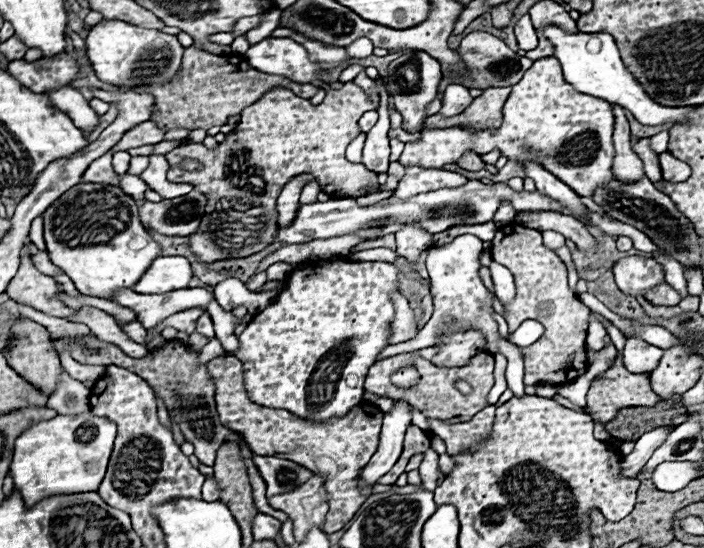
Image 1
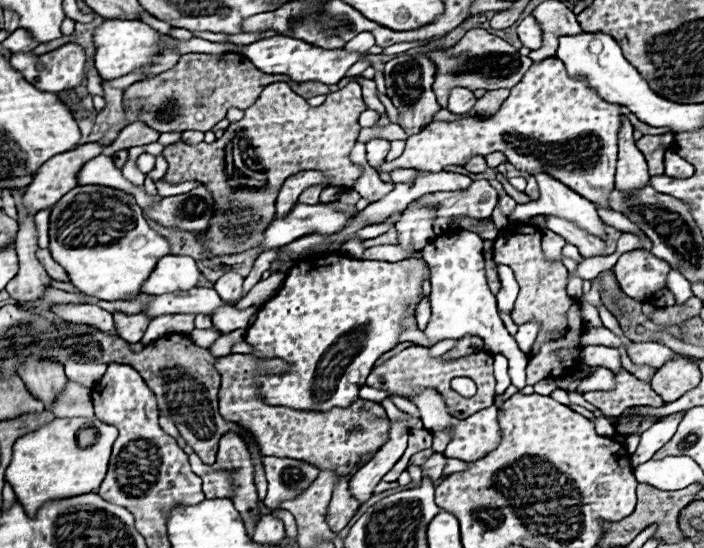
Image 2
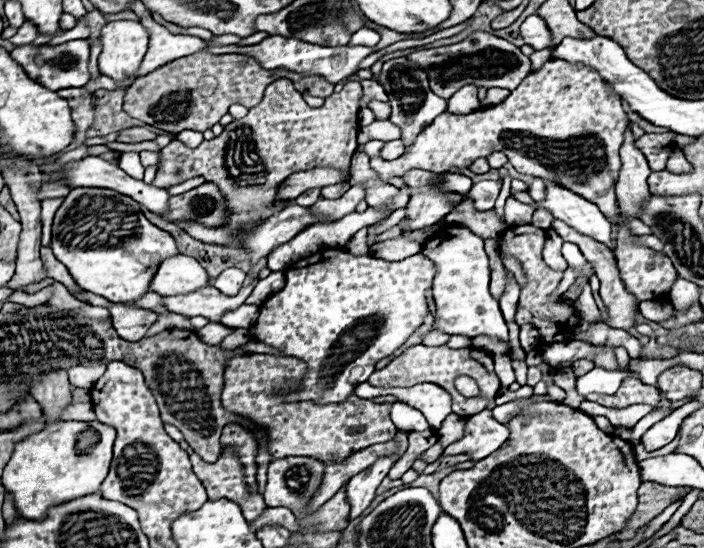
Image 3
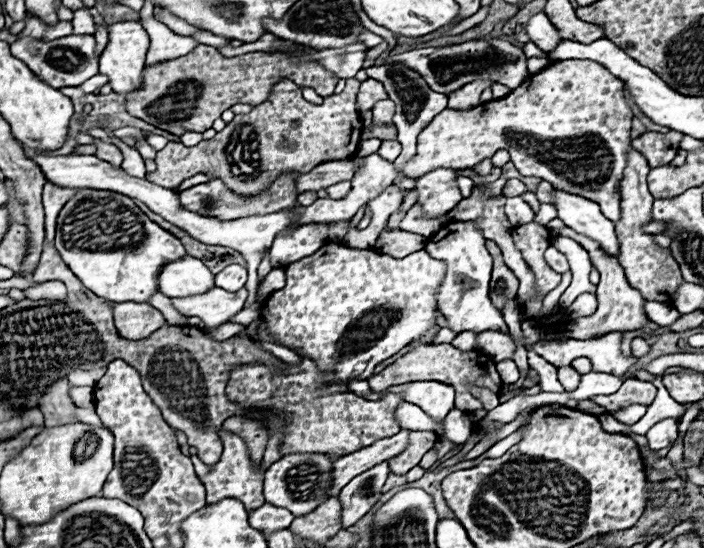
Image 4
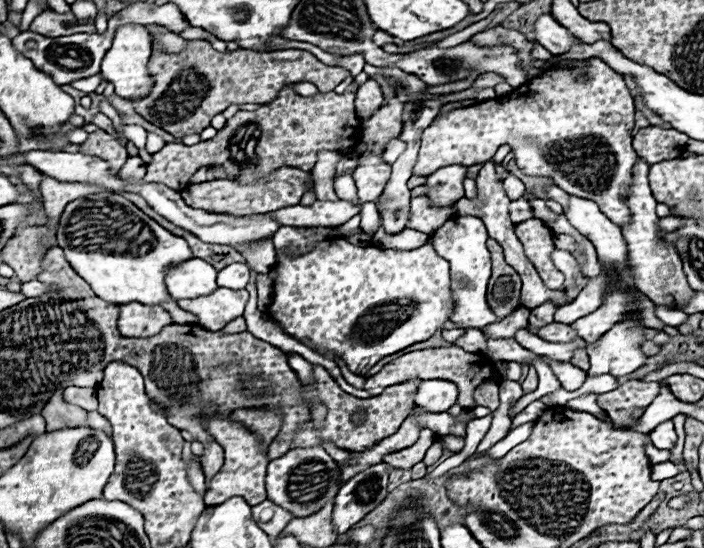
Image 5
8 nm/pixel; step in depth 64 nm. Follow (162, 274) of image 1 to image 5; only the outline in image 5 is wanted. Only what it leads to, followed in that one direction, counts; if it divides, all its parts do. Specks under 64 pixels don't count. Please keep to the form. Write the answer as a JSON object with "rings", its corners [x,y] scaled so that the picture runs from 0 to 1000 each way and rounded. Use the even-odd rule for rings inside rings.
{"rings":[[[270,471],[264,478],[256,478],[244,485],[233,507],[236,529],[247,547],[259,544],[281,544],[301,536],[307,522],[307,493],[284,474],[284,471]]]}

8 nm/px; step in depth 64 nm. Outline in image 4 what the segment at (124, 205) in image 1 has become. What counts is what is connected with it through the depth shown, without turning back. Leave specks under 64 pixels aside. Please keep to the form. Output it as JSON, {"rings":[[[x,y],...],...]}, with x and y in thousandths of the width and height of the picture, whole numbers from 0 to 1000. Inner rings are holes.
{"rings":[[[114,343],[85,383],[77,449],[114,515],[156,551],[207,551],[224,533],[222,511],[230,478],[264,464],[256,438],[219,409],[188,361],[131,343]],[[114,409],[125,409],[125,416],[114,423]]]}

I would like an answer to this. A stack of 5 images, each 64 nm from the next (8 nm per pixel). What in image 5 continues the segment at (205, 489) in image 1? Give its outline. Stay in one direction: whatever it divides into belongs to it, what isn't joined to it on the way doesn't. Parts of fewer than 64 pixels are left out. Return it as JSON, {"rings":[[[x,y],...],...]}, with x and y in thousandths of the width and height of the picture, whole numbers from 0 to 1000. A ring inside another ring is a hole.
{"rings":[[[304,763],[304,766],[290,766],[290,770],[293,770],[293,785],[298,785],[307,807],[318,818],[318,847],[310,858],[310,865],[298,876],[298,887],[290,905],[293,923],[304,923],[330,905],[344,905],[355,923],[366,923],[369,916],[375,916],[378,912],[375,872],[378,872],[381,836],[378,836],[378,825],[366,821],[366,803],[361,799],[361,792],[355,792],[338,774],[330,774],[327,763],[318,763],[318,766]]]}

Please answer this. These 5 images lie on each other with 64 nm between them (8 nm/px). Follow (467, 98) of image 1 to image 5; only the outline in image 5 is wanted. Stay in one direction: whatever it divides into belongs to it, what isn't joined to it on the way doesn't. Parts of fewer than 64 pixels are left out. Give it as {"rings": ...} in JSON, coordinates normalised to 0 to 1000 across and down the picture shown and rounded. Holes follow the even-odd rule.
{"rings":[[[685,135],[685,139],[679,139],[679,142],[670,150],[668,161],[685,164],[685,161],[699,161],[699,157],[705,157],[705,153],[710,153],[710,150],[716,150],[716,142],[707,142],[705,135]]]}

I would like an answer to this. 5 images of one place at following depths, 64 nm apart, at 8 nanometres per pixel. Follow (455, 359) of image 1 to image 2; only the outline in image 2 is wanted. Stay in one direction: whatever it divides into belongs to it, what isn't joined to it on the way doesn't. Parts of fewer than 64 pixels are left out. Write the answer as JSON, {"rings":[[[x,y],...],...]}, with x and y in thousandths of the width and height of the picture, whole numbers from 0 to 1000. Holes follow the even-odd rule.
{"rings":[[[659,613],[648,624],[648,631],[634,650],[636,653],[656,653],[656,650],[665,650],[670,642],[685,639],[685,631],[688,631],[688,624],[679,613]]]}

